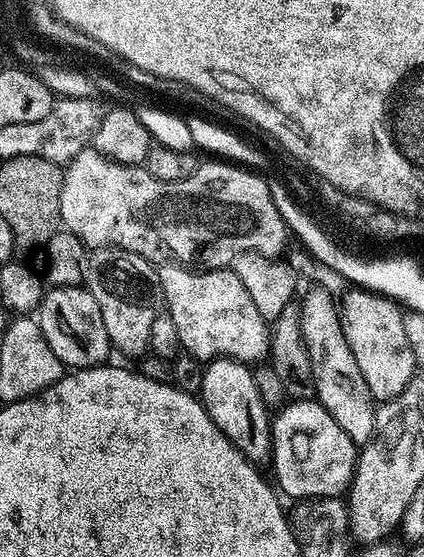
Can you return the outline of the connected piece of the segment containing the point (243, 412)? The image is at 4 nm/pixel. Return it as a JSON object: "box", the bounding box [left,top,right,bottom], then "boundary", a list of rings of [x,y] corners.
{"box":[198,358,272,463],"boundary":[[[217,358],[206,363],[198,397],[207,409],[207,415],[228,440],[252,462],[262,463],[271,453],[272,419],[269,407],[262,402],[254,383],[252,367],[236,358]]]}

